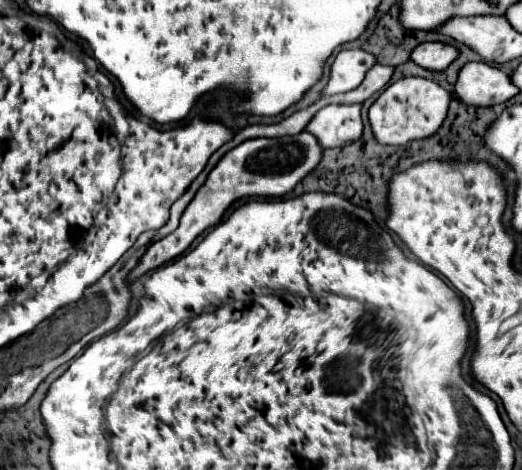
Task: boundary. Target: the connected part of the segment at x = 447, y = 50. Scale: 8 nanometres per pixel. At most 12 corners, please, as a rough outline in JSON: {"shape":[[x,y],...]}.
{"shape":[[441,42],[419,44],[411,60],[421,68],[441,72],[459,52]]}

